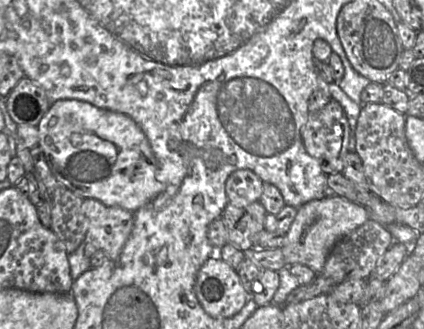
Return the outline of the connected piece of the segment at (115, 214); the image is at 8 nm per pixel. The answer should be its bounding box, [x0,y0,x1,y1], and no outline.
[83,198,134,261]

